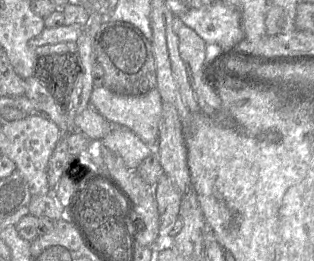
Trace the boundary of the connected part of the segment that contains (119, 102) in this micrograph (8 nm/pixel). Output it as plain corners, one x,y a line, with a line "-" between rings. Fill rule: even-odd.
105,87
94,88
90,106
113,125
130,129
156,152
163,107
157,88
142,95
121,95

